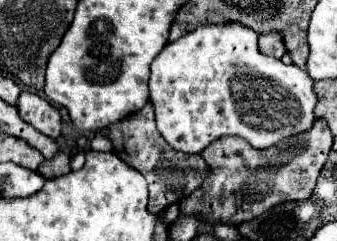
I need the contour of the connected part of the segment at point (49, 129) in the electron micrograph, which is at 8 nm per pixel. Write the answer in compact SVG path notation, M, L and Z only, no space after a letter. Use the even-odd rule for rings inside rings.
M22 92L16 108L18 108L22 120L32 124L42 134L46 134L50 138L60 136L60 130L62 130L60 112L46 98L40 98L38 94L32 94L32 92Z

